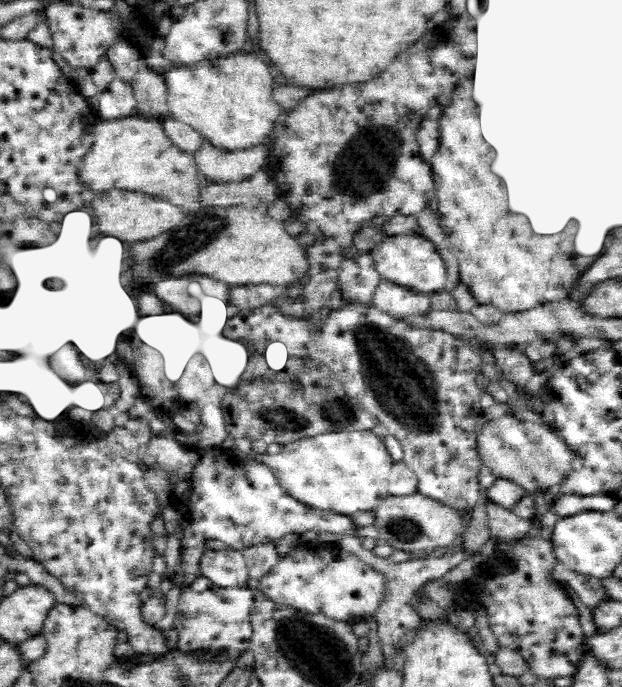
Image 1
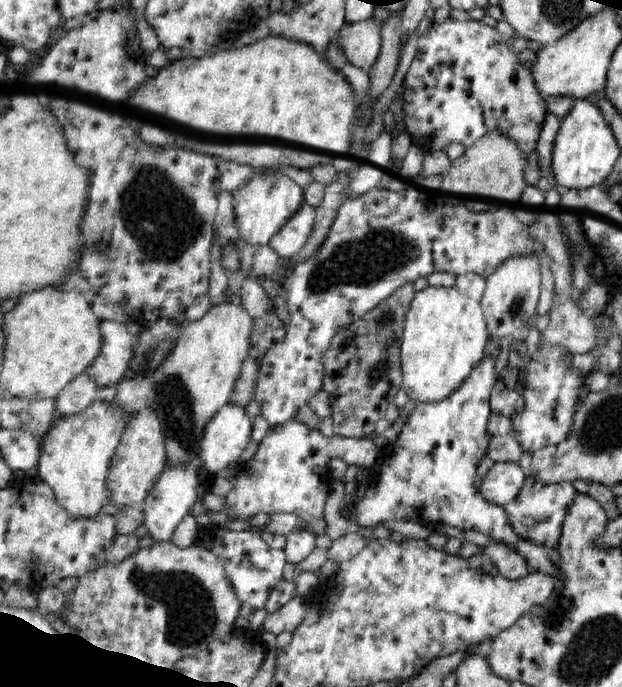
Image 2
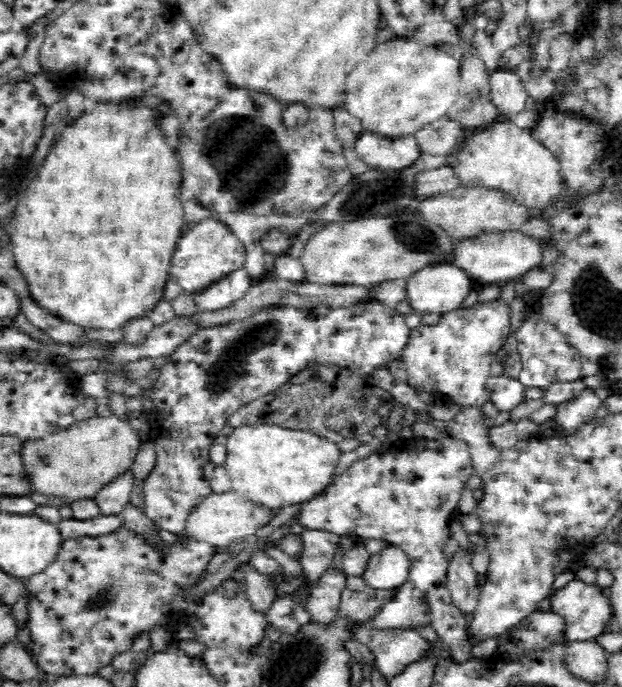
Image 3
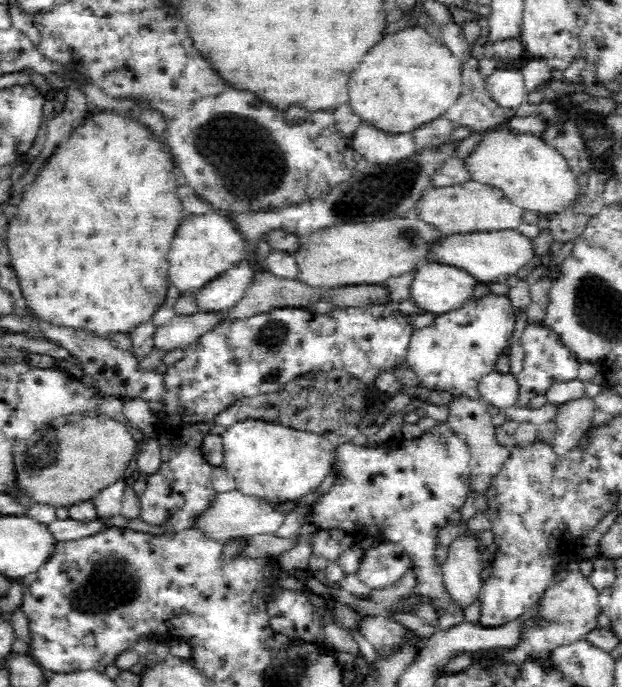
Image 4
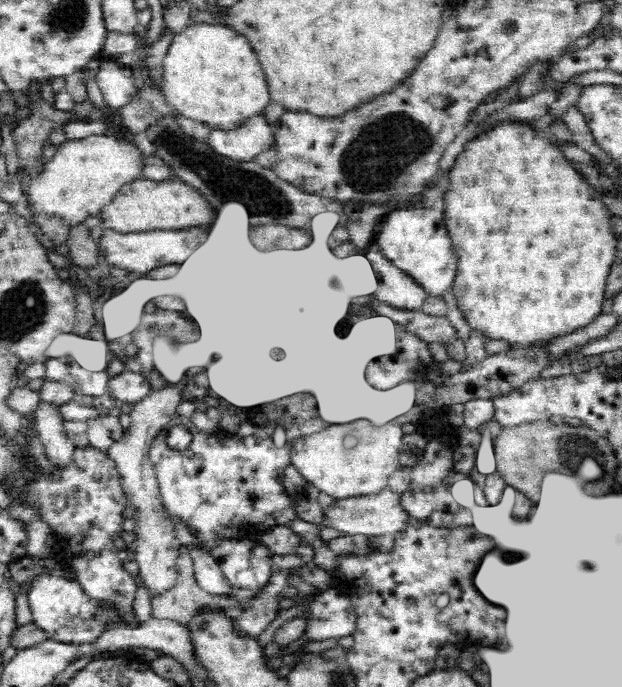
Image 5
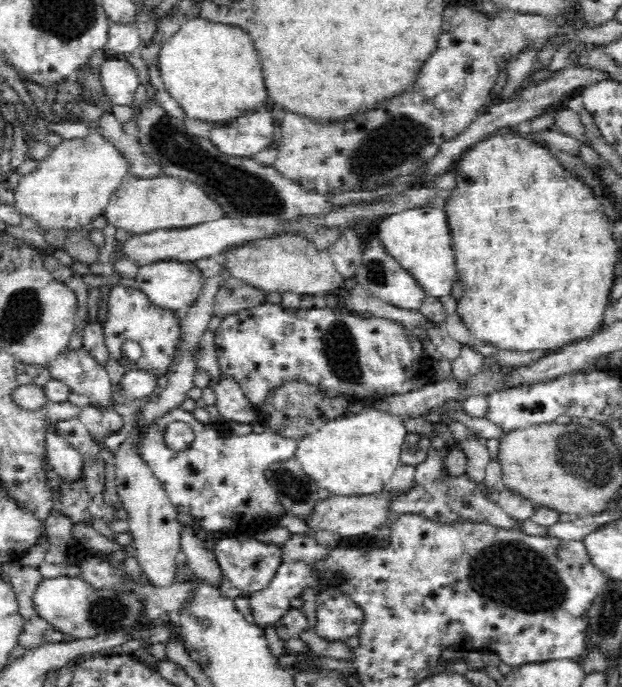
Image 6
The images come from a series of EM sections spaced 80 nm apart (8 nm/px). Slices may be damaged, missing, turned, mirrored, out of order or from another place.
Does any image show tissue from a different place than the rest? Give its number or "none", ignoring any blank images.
none

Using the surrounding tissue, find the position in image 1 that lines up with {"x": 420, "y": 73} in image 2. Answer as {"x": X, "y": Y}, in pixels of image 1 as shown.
{"x": 608, "y": 364}

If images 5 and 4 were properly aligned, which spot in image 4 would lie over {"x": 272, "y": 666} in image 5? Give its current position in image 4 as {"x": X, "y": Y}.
{"x": 349, "y": 666}

